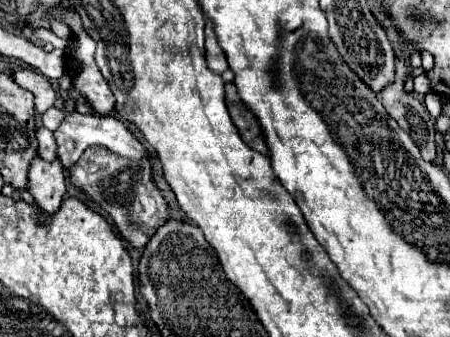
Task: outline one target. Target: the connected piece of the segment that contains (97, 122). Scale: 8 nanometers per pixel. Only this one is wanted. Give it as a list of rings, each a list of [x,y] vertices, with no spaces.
[[[71,111],[67,113],[67,117],[61,121],[59,129],[53,133],[55,135],[55,141],[57,141],[57,153],[59,153],[59,159],[63,163],[65,169],[69,169],[79,157],[81,153],[91,147],[91,145],[103,145],[107,147],[109,151],[125,157],[125,159],[131,159],[131,161],[143,161],[143,159],[155,159],[151,155],[151,151],[145,147],[145,143],[119,119],[115,117],[99,117],[99,115],[81,115],[77,111]]]

